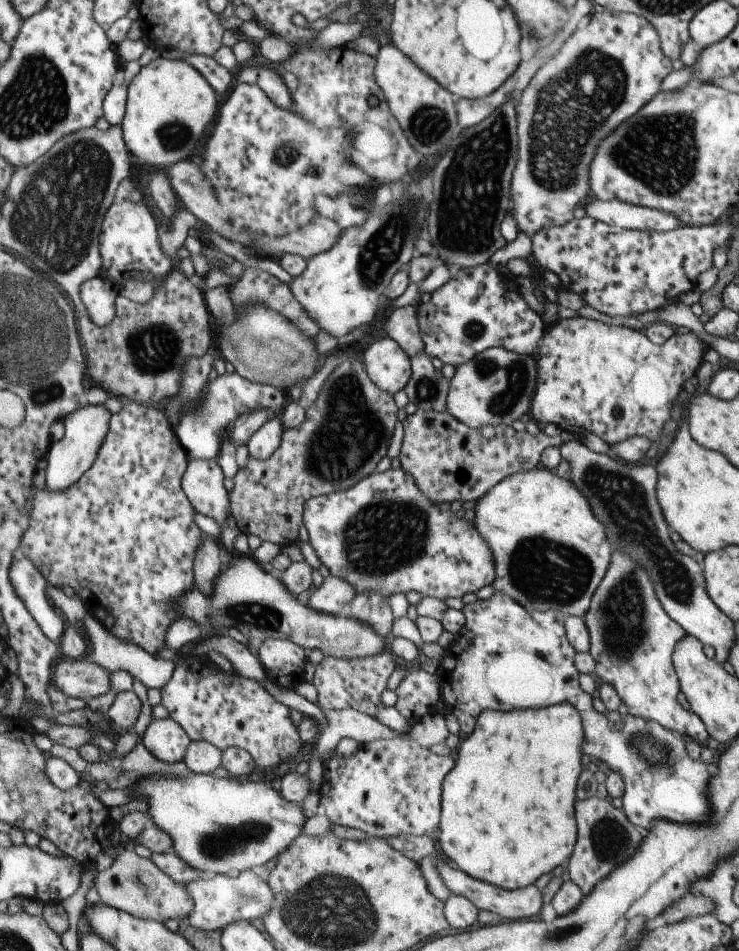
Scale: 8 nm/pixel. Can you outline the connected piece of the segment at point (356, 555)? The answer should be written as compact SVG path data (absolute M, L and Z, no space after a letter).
M401 467L375 471L347 490L306 500L302 508L302 524L307 530L308 543L329 575L345 580L357 595L377 592L383 598L389 598L393 592L417 592L421 596L445 600L477 592L495 578L491 550L471 521L463 520L460 512L455 514L449 509L441 513L439 506L419 492L413 478Z

